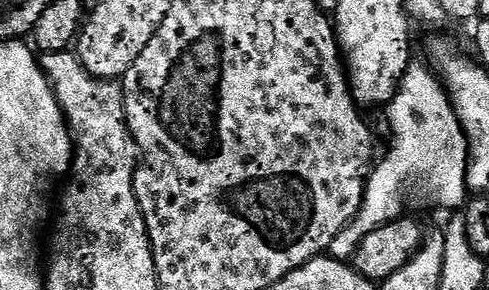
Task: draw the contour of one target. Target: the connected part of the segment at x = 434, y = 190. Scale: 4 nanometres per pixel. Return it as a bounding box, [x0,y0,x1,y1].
[330,63,469,258]

